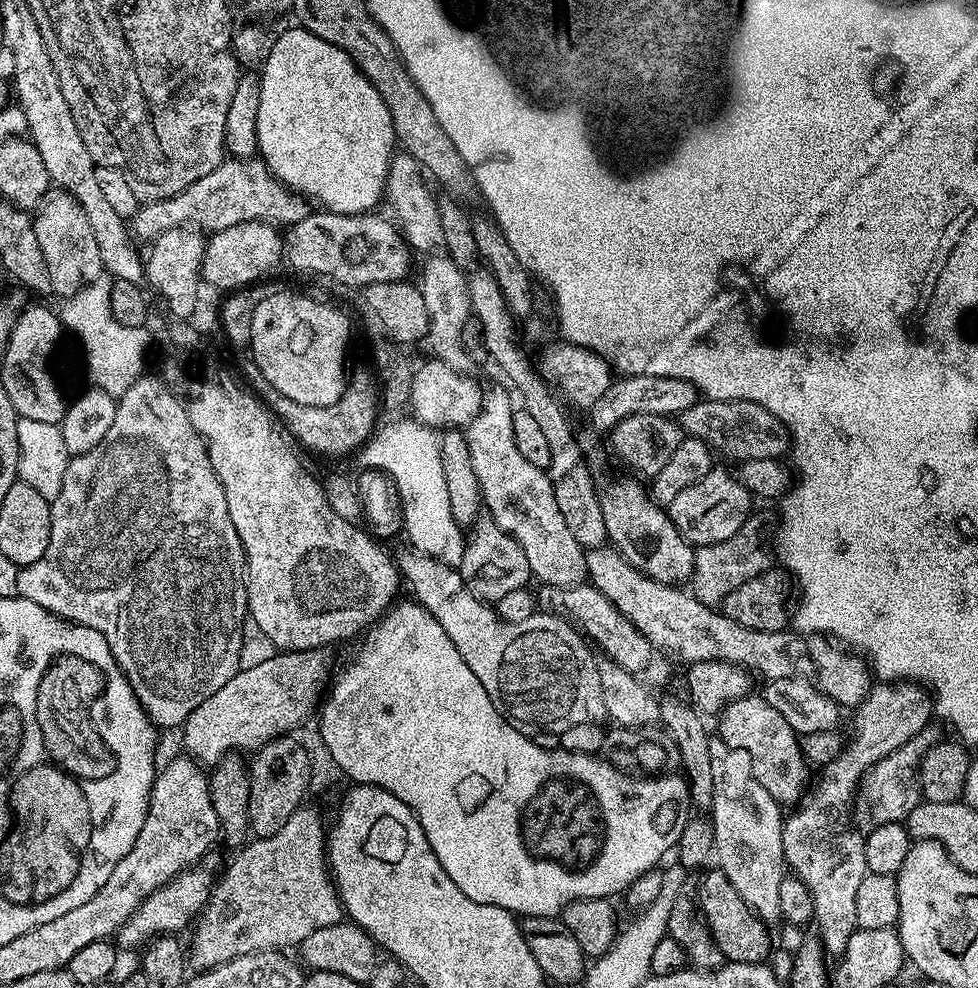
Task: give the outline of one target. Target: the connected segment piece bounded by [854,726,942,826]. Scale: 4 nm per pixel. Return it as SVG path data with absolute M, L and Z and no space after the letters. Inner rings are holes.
M935 726L923 728L910 742L898 746L882 762L878 762L869 772L860 779L858 791L854 801L854 812L857 817L865 816L869 825L899 824L907 821L907 818L919 804L922 803L920 783L917 780L917 772L923 756L931 747L942 740L942 734Z

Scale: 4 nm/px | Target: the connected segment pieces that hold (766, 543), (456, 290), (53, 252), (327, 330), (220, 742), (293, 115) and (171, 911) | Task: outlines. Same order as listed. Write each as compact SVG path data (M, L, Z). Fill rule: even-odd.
M753 514L748 517L748 521L742 526L742 530L738 530L738 534L734 534L734 538L726 538L726 542L718 542L717 544L702 544L695 549L696 553L696 569L692 571L692 579L690 581L690 591L692 595L696 596L703 604L709 606L723 605L726 594L730 594L730 590L738 590L738 586L742 586L742 582L750 582L750 578L758 578L758 574L769 571L774 564L774 540L770 535L770 528L768 532L768 524L763 520L759 514Z
M447 254L429 255L424 261L424 269L420 272L418 287L422 298L426 301L428 314L428 334L426 344L432 347L431 355L435 359L446 362L454 371L464 374L473 367L472 361L462 346L462 330L466 330L466 322L473 319L472 303L468 293L468 276Z
M49 189L37 204L32 217L38 246L49 271L51 288L57 297L71 298L79 289L101 279L103 264L94 232L81 204L72 195L64 189Z
M275 292L258 304L254 310L254 322L250 322L251 363L262 370L266 382L278 390L278 394L286 394L286 398L294 398L294 402L302 402L302 406L318 406L323 410L344 393L346 387L346 368L344 372L344 355L348 352L348 335L352 332L352 324L344 312L339 312L332 304L319 304L312 296L299 296L296 292Z
M311 648L310 650L302 650L301 652L286 652L283 650L277 651L276 656L268 656L265 660L260 660L257 664L241 667L239 672L234 674L234 678L230 678L230 682L226 682L226 686L222 686L222 690L210 694L210 698L206 698L206 702L202 702L202 706L198 706L188 716L182 725L182 733L184 732L184 748L183 751L187 753L191 759L195 760L201 766L215 766L223 756L235 753L237 750L244 750L240 748L252 748L251 750L259 749L261 746L268 743L270 740L276 739L277 736L287 736L295 733L295 728L300 728L308 719L317 715L318 709L330 688L330 681L334 676L334 667L332 668L332 656L328 648Z
M299 26L285 27L280 33L278 42L274 42L274 50L264 59L262 67L259 69L261 94L259 95L259 109L257 120L257 146L259 148L259 159L273 176L278 177L283 184L287 184L294 192L299 192L305 198L317 200L319 207L325 212L337 212L346 216L359 216L361 213L371 213L376 208L375 204L382 200L387 186L388 168L391 166L394 149L397 147L396 135L394 134L394 122L390 118L390 109L386 102L382 102L382 94L362 74L359 66L338 46L310 34L305 28Z
M204 866L187 868L185 872L178 874L170 882L166 882L166 886L154 890L154 894L150 894L150 898L146 898L142 902L142 906L138 906L138 910L134 910L131 918L116 933L114 937L115 943L121 949L136 947L136 949L139 949L141 946L147 944L148 941L154 939L155 936L180 934L180 931L192 919L193 923L203 913L208 903L208 898L212 895L213 887L214 876L211 876L204 869ZM179 912L181 912L181 916L175 920L175 916Z

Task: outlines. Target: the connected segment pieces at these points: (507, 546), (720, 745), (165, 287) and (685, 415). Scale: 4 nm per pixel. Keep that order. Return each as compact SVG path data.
M481 518L472 525L464 542L462 562L458 565L458 571L464 586L474 594L476 600L495 602L506 598L519 588L528 588L533 579L530 570L530 562L526 562L526 554L522 546L506 530L499 528L490 518Z
M718 734L709 737L711 769L713 771L715 796L712 799L710 819L715 832L715 856L717 867L722 871L731 885L738 891L752 912L766 924L780 922L782 918L779 905L779 887L786 874L784 851L782 850L782 830L784 829L784 812L776 799L763 789L754 777L753 762L750 754L740 747L730 747Z
M171 228L153 241L146 252L146 280L164 299L168 312L176 318L188 318L196 308L196 291L202 288L202 262L204 261L205 237L195 228Z
M697 399L690 410L681 412L678 423L689 437L708 444L713 453L721 452L734 462L748 459L776 459L789 451L790 437L784 424L770 410L749 400Z

